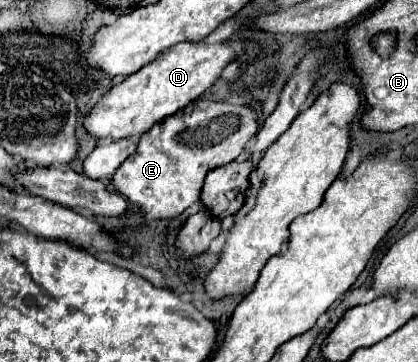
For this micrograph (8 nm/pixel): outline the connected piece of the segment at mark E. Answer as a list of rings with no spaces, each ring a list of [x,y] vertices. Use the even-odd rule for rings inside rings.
[[[196,100],[162,122],[156,122],[150,132],[140,136],[138,148],[136,140],[130,138],[96,146],[84,160],[84,174],[92,180],[110,178],[114,174],[114,190],[136,206],[146,220],[176,218],[198,202],[208,170],[230,164],[246,150],[246,144],[258,130],[256,118],[256,112],[246,106]],[[132,150],[136,152],[132,154]]]

